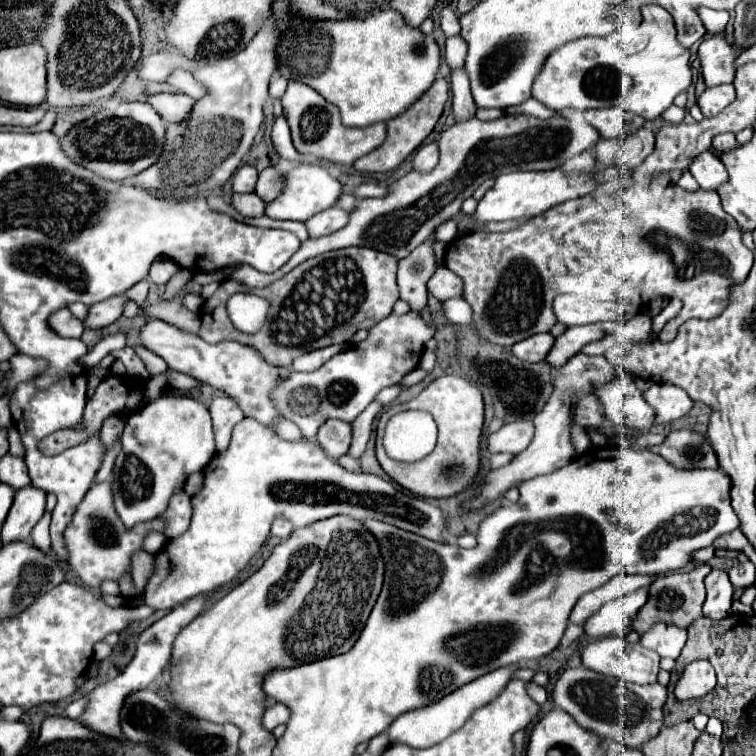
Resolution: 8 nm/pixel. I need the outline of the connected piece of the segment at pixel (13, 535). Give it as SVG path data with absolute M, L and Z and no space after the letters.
M22 487L14 495L14 503L2 527L2 543L10 543L16 539L28 539L32 527L44 513L46 493L38 487Z

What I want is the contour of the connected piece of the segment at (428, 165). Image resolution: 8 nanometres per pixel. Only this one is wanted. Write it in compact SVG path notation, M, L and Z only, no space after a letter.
M428 143L428 145L422 145L418 149L418 153L414 155L414 169L418 171L430 171L438 165L438 145L436 143Z

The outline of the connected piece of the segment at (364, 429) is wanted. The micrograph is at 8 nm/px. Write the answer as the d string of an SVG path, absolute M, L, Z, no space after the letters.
M372 401L366 411L362 415L358 415L358 419L352 423L352 429L354 429L354 435L352 435L352 445L350 445L350 455L352 457L360 457L366 449L366 443L370 439L370 433L372 433L372 423L374 423L374 417L382 411L382 405L378 401Z

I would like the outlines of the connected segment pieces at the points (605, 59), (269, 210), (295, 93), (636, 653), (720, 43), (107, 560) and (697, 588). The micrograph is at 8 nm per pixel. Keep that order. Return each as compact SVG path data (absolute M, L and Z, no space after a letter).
M646 5L642 27L644 39L636 37L636 45L630 39L618 39L618 33L608 37L582 37L562 45L546 59L542 73L534 81L532 97L554 111L564 107L586 111L618 105L646 121L656 119L672 105L678 93L690 87L690 53L676 41L674 23L662 7Z
M300 163L298 169L290 169L288 173L284 173L284 191L280 191L280 195L266 205L266 213L272 219L292 219L292 221L306 221L308 217L332 207L338 197L340 197L342 185L328 175L328 171L324 167L320 167L318 163Z
M290 81L288 89L282 97L282 107L284 107L284 117L288 119L290 131L292 131L292 141L294 147L310 155L314 159L328 159L334 163L346 163L352 165L358 157L366 155L368 151L374 151L382 141L386 139L386 125L384 123L374 123L368 127L344 127L340 123L340 113L338 107L328 103L320 93L316 93L312 87Z
M602 637L602 639L594 639L588 645L584 645L582 653L580 653L582 665L596 671L596 673L604 673L604 675L614 675L622 681L632 681L632 683L654 683L656 675L658 675L658 655L646 647L642 647L640 643L632 645L628 643L624 637Z
M712 37L700 43L698 59L702 63L702 77L708 87L716 87L722 83L734 81L736 59L740 51L724 41L724 37Z
M112 481L92 483L90 491L84 495L80 505L76 507L70 525L64 531L64 543L68 551L68 563L82 579L82 585L86 587L100 587L104 579L118 581L126 571L130 571L130 557L134 551L142 549L144 531L162 531L160 521L152 523L138 523L132 529L126 529L124 523L120 523L120 517L116 515L116 509L112 507Z
M700 564L686 573L668 573L668 575L654 579L648 587L648 603L634 617L634 625L632 625L634 631L644 633L656 621L666 621L666 623L674 623L680 627L688 627L694 619L700 617L700 609L706 597L704 580L711 570L710 565Z

